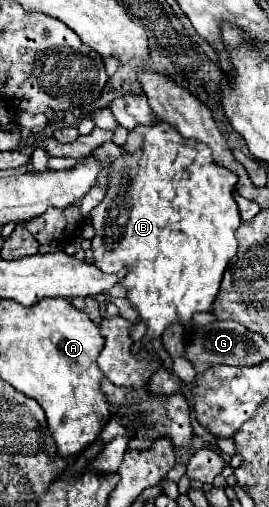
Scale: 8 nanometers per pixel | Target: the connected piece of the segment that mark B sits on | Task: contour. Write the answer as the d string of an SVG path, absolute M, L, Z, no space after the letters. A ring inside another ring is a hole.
M158 120L152 122L152 126L136 126L134 130L130 130L126 144L122 146L124 154L114 158L110 164L110 174L108 174L108 190L104 200L90 212L90 220L92 226L96 230L96 236L92 240L92 250L94 250L94 264L102 270L102 272L118 272L122 268L128 268L128 274L120 280L120 284L128 290L126 298L136 306L136 310L140 312L142 320L148 326L148 332L144 336L144 342L152 340L152 338L160 338L162 332L172 324L172 322L186 322L192 318L194 312L210 312L210 306L220 290L220 282L222 282L222 274L228 266L228 262L234 258L236 254L236 230L242 224L240 220L240 212L238 212L238 204L234 200L234 186L238 182L238 176L234 172L230 172L224 166L218 166L212 160L212 152L206 144L200 144L196 140L186 140L184 136L178 134L176 128L172 128L172 124Z

